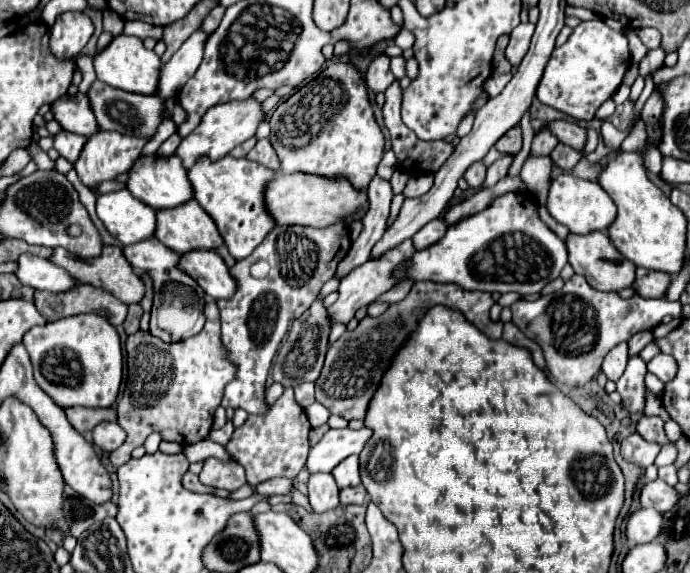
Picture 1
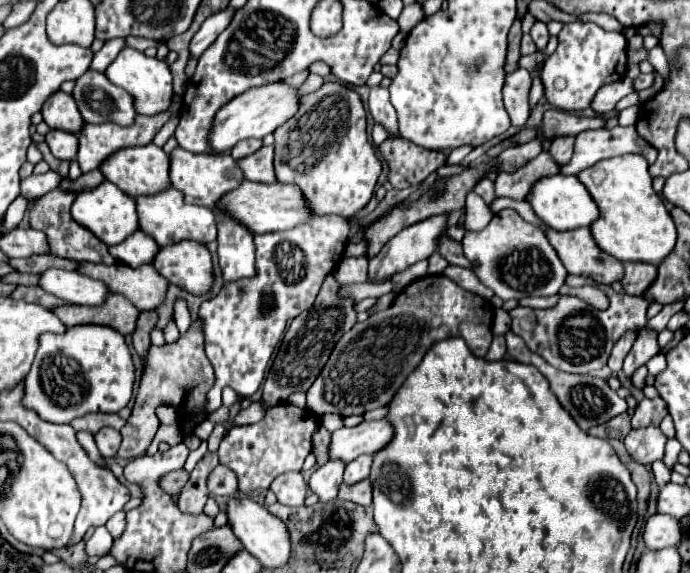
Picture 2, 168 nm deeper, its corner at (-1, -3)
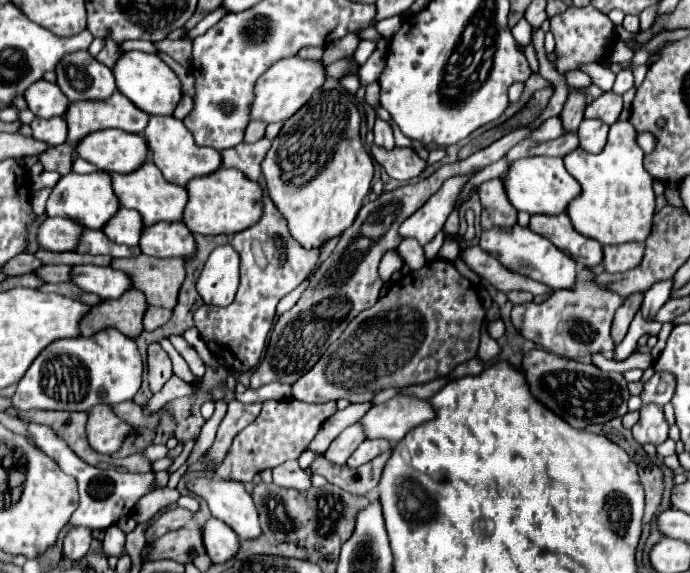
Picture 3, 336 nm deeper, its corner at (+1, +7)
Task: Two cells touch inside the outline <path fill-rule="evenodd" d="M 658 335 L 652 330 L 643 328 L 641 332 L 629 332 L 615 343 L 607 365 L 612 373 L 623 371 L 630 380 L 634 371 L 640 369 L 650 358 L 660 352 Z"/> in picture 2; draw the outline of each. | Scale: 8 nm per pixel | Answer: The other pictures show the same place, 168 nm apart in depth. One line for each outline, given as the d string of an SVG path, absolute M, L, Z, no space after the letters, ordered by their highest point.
M646 327L638 332L636 341L623 362L623 372L629 380L634 375L634 371L649 363L650 358L660 352L661 347L657 337L658 335L654 331L647 330Z
M638 332L626 333L617 343L615 343L610 358L607 361L607 365L612 373L617 375L618 371L623 371L624 359L627 357L628 352L630 352L630 348L634 345L637 335Z

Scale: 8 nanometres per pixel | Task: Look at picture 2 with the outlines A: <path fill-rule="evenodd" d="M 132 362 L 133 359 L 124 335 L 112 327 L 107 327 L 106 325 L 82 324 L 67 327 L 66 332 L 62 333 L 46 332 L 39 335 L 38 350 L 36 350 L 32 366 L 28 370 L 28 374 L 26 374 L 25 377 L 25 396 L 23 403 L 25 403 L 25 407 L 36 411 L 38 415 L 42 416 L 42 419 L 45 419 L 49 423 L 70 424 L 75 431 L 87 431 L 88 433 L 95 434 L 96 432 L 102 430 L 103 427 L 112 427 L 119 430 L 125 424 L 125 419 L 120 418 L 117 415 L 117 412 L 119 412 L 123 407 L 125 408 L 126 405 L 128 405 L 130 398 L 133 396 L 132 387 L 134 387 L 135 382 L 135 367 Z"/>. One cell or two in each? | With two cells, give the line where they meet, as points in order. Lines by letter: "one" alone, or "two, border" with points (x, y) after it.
A: two, border (116, 413), (96, 411), (74, 418), (68, 423)

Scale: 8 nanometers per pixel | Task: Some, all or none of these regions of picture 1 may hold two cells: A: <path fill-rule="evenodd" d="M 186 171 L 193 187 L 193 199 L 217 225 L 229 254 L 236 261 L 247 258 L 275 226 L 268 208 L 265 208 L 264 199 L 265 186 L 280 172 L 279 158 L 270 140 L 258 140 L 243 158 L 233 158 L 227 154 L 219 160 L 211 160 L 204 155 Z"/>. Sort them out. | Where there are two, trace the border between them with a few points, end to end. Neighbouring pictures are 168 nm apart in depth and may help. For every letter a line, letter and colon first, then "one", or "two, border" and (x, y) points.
A: two, border (245, 158), (256, 161), (264, 167), (278, 172)

